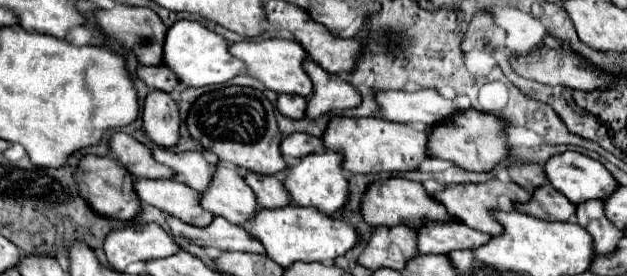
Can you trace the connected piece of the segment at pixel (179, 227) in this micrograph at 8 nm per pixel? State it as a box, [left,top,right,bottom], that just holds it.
[167,217,265,255]

